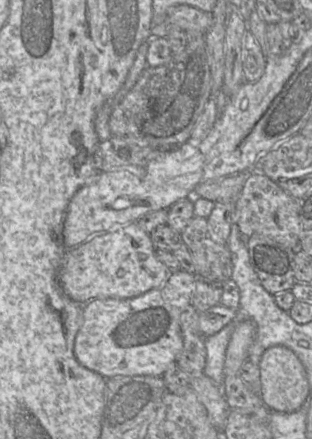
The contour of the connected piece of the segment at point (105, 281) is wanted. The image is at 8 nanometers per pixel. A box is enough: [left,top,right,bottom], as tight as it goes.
[58,224,172,304]

